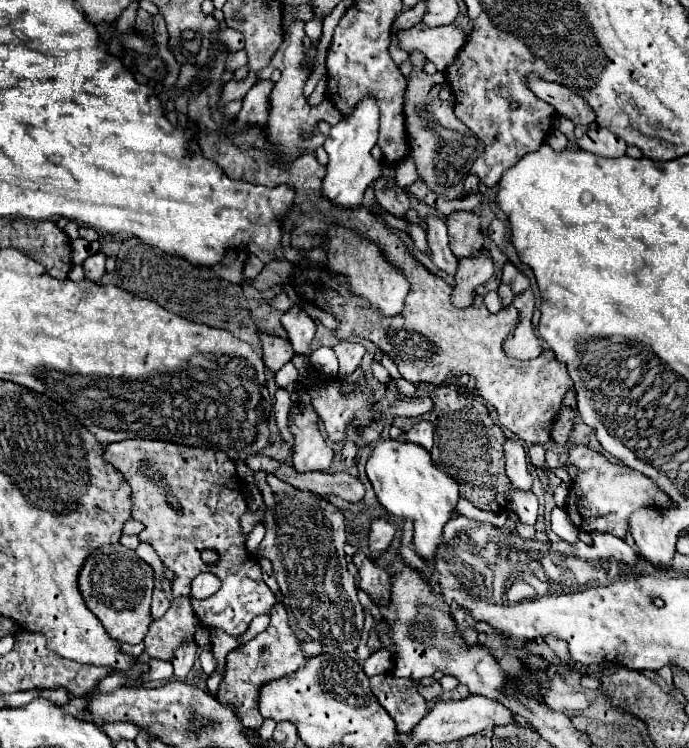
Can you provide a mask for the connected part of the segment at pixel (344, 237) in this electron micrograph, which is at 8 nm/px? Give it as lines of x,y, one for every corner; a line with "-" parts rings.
329,224
329,252
327,252
327,268
333,276
343,276
345,280
349,280
349,288
353,294
365,298
371,306
379,308
381,316
397,316
403,312
405,306
405,296
409,292
409,282
405,278
405,274
395,268
387,256
383,254
383,250
379,248
379,244
375,244
373,240
369,240
367,236
339,226
339,224

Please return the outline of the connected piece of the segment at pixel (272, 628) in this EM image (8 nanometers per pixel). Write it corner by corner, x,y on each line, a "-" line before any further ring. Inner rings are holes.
277,602
273,606
271,622
267,630
263,630
253,640
249,640
247,644
227,654
227,674
219,684
217,700
221,700
221,704
233,704
245,728
257,732
257,728
261,728
261,724
265,722
265,718
259,712
259,694
263,684
297,672
307,664
307,660
309,656
301,650
301,640
297,638
297,634
293,632
293,626
289,624
289,612
285,604

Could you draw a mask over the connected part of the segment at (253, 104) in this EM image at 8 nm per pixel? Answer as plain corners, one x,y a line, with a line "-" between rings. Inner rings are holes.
259,80
243,98
243,108
237,114
239,126
245,124
265,124
269,116
269,94
273,90
275,82
273,80

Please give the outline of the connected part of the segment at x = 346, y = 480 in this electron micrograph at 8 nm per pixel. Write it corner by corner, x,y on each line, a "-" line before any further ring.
281,464
281,468
275,474
283,482
299,488
299,490
309,490
315,494
335,494
347,502
361,502
365,488
359,482
359,478
347,474
347,472
337,472
337,474
325,474
325,472
305,472
299,474
295,472
293,466

